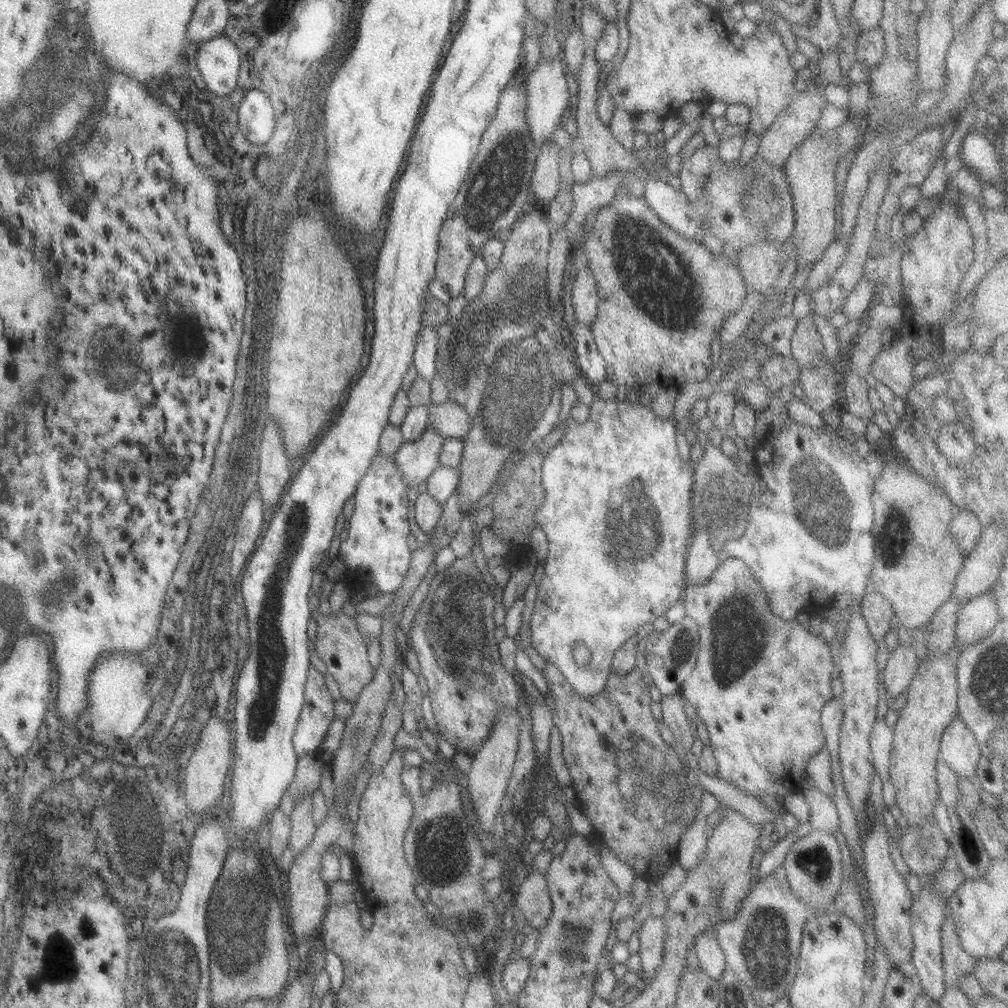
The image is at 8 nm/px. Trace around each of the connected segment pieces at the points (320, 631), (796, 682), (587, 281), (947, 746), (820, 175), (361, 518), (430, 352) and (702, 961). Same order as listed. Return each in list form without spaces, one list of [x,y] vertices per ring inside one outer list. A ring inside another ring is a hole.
[[[341,608],[337,614],[332,613],[315,616],[317,627],[316,636],[313,638],[313,650],[317,658],[325,664],[327,674],[337,682],[340,698],[345,702],[353,703],[357,699],[359,691],[369,683],[373,673],[369,662],[367,662],[366,643],[356,631],[354,616],[346,616]]]
[[[721,557],[716,569],[707,581],[701,584],[688,584],[683,587],[681,601],[683,603],[684,615],[687,619],[693,620],[698,627],[698,649],[697,658],[691,673],[681,682],[679,692],[683,694],[683,698],[695,709],[697,718],[701,718],[705,730],[707,730],[707,742],[712,751],[714,762],[716,763],[717,777],[727,781],[739,791],[755,797],[762,801],[765,795],[772,796],[777,802],[782,802],[787,795],[791,793],[799,793],[801,781],[805,779],[806,763],[811,756],[814,756],[822,747],[824,747],[824,738],[820,728],[820,712],[823,703],[832,698],[831,695],[831,673],[837,670],[836,657],[833,652],[821,638],[821,636],[812,635],[807,625],[797,624],[793,621],[781,620],[774,616],[769,609],[767,602],[763,596],[763,589],[759,587],[759,583],[755,581],[755,577],[751,575],[751,571],[740,560],[734,558]]]
[[[585,261],[578,262],[576,275],[571,285],[571,306],[575,321],[590,327],[595,318],[599,297],[597,297],[593,275],[589,273],[589,267]]]
[[[955,716],[941,733],[938,760],[959,779],[973,780],[979,756],[971,731]]]
[[[847,117],[836,129],[830,132],[831,140],[814,133],[805,141],[795,145],[795,149],[787,155],[781,170],[789,184],[791,200],[793,200],[794,229],[791,241],[795,247],[796,268],[813,264],[825,247],[837,236],[837,221],[835,218],[835,180],[833,172],[839,161],[839,156],[850,150],[855,150],[864,139],[865,122]]]
[[[377,454],[367,468],[367,473],[359,480],[353,496],[353,512],[347,520],[347,538],[340,542],[339,551],[335,558],[341,560],[345,564],[345,574],[353,574],[352,584],[348,583],[348,579],[344,577],[343,581],[357,591],[365,592],[365,597],[369,597],[371,590],[375,590],[378,594],[385,592],[394,593],[396,588],[405,578],[412,552],[407,545],[407,536],[410,534],[406,520],[406,509],[408,506],[408,488],[403,478],[397,471],[392,456],[382,456]]]
[[[427,325],[420,330],[415,340],[412,361],[416,374],[428,383],[435,372],[435,358],[437,357],[437,331]]]
[[[713,931],[701,932],[694,939],[693,945],[699,969],[716,982],[726,968],[726,963],[724,962],[724,955],[714,938]]]

